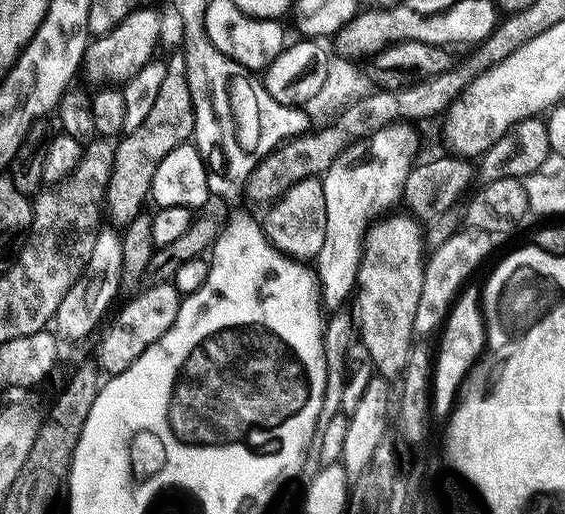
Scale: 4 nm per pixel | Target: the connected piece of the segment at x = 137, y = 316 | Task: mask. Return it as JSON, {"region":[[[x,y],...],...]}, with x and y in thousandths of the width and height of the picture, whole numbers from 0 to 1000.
{"region":[[[260,554],[253,562],[212,605],[204,628],[179,663],[173,708],[184,728],[202,730],[242,706],[242,698],[250,698],[250,691],[257,691],[257,683],[264,683],[264,675],[271,675],[271,667],[278,667],[285,652],[292,652],[292,644],[299,644],[299,636],[306,636],[313,621],[313,605],[320,597],[324,578],[312,554]]]}

